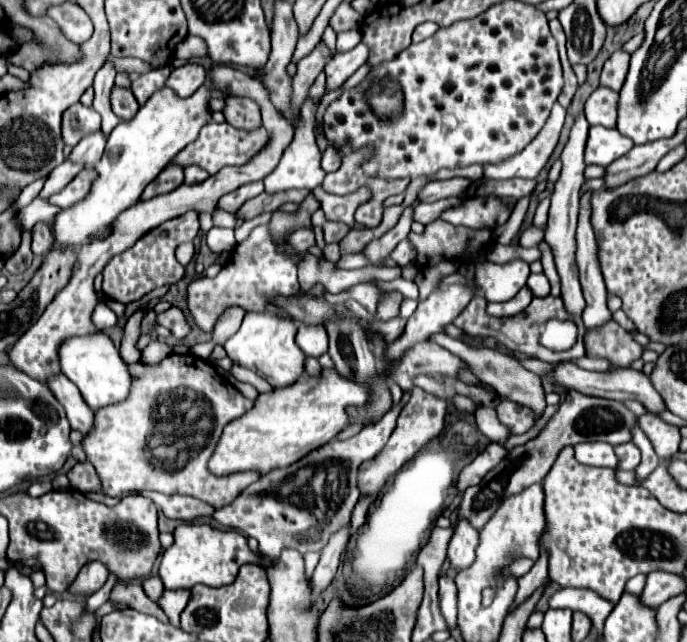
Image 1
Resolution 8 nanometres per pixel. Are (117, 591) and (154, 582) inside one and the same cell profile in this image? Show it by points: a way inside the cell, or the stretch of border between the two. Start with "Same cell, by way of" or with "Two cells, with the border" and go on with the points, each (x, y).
Two cells, with the border (140, 580), (142, 583), (142, 588), (146, 593), (146, 596), (149, 596), (150, 600), (153, 600), (155, 603), (157, 603)

